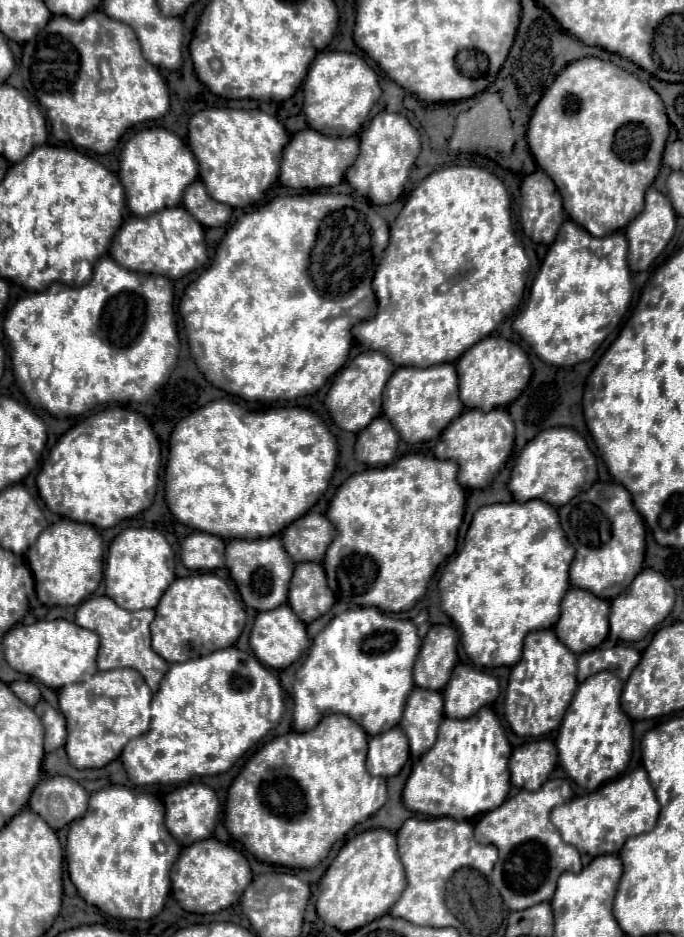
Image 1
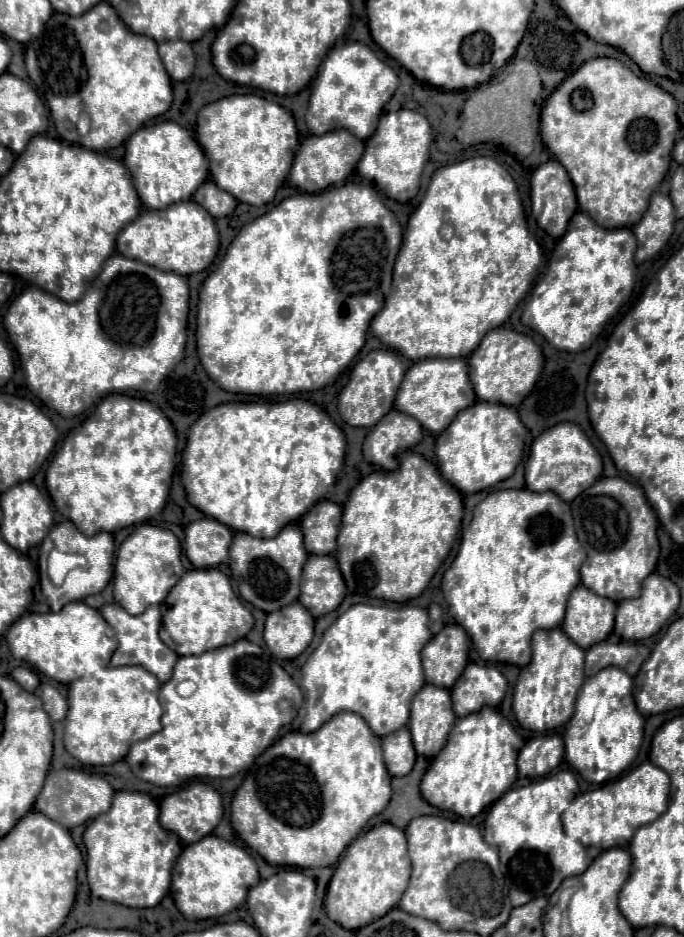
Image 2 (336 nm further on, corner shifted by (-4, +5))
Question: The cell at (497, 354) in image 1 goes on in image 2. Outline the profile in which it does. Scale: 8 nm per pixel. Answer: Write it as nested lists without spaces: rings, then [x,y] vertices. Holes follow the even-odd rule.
[[[499,327],[489,331],[483,337],[481,345],[469,357],[469,377],[479,401],[519,407],[521,401],[529,395],[529,391],[535,387],[543,363],[543,351],[531,337],[513,329]]]

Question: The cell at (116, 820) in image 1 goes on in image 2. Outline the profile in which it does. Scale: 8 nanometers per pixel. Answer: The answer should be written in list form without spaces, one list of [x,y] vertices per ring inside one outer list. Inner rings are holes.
[[[117,791],[111,809],[93,819],[85,833],[87,877],[95,897],[125,907],[155,907],[170,892],[171,867],[183,845],[171,831],[159,825],[159,805],[147,793]]]

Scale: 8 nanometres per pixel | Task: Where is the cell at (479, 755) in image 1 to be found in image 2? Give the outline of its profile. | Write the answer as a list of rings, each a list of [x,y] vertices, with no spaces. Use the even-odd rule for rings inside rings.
[[[483,707],[477,713],[461,717],[461,719],[457,719],[457,723],[453,727],[447,745],[433,759],[429,771],[423,775],[421,795],[433,807],[453,811],[453,813],[461,815],[463,819],[471,819],[471,817],[479,815],[485,807],[495,803],[517,781],[517,755],[519,755],[521,747],[523,747],[523,739],[515,733],[509,719],[505,719],[499,711],[495,711],[491,707]]]

